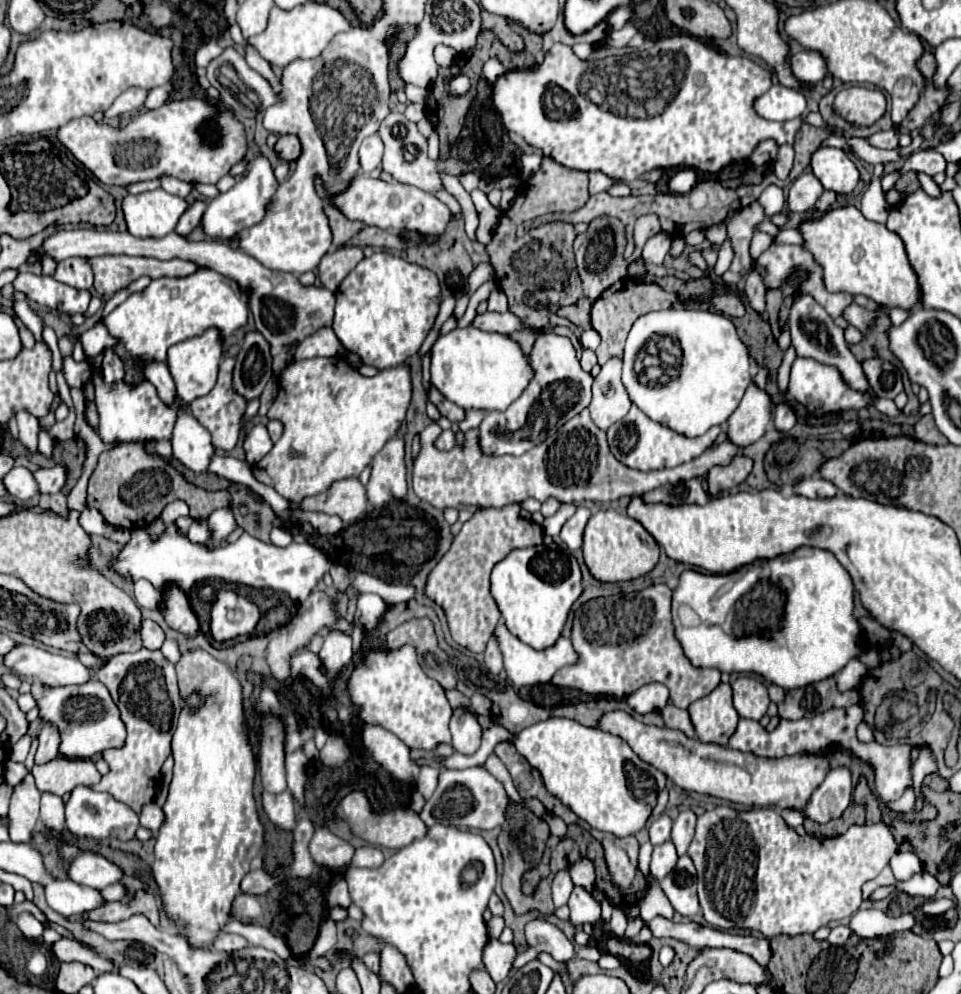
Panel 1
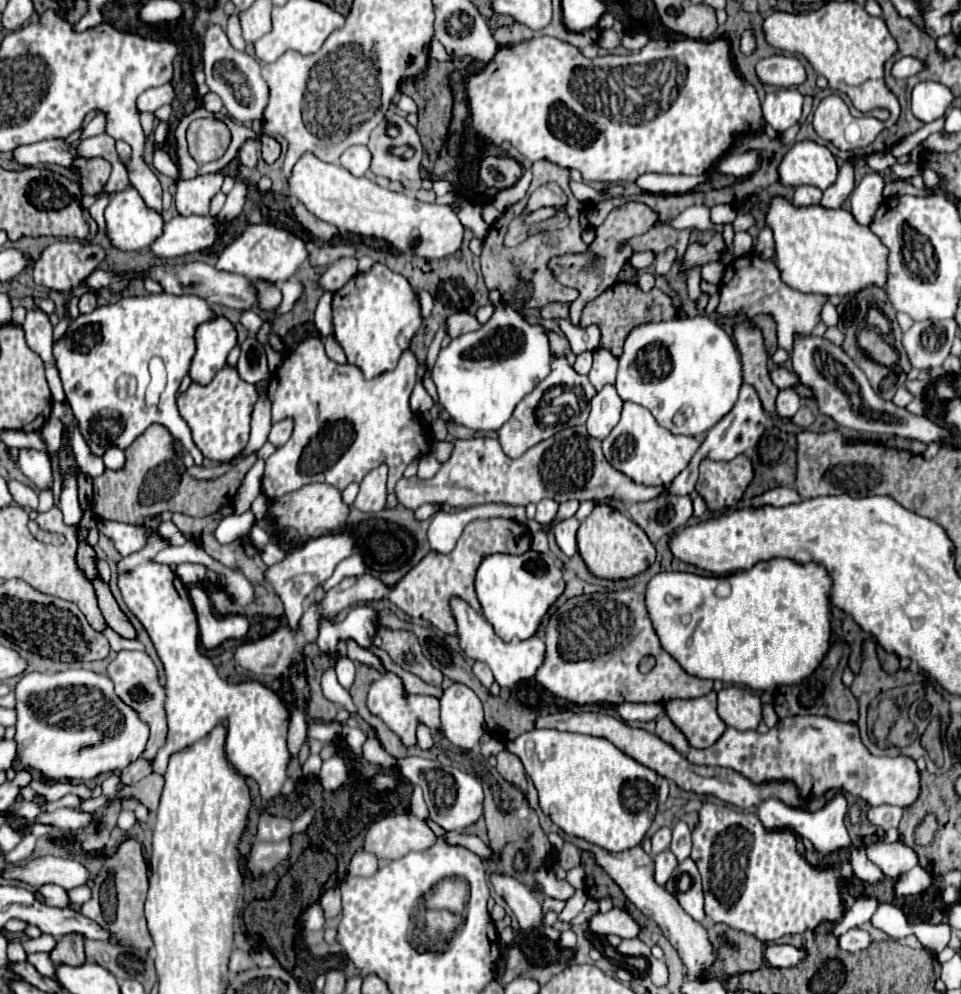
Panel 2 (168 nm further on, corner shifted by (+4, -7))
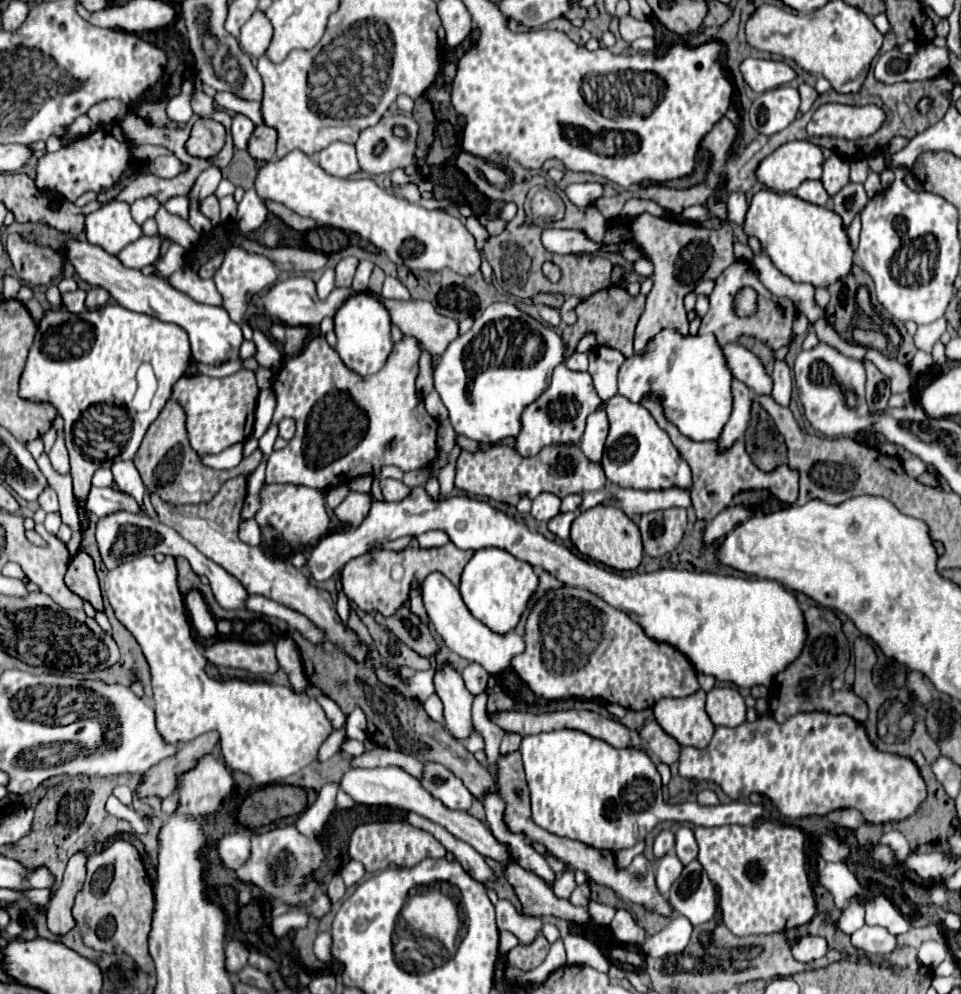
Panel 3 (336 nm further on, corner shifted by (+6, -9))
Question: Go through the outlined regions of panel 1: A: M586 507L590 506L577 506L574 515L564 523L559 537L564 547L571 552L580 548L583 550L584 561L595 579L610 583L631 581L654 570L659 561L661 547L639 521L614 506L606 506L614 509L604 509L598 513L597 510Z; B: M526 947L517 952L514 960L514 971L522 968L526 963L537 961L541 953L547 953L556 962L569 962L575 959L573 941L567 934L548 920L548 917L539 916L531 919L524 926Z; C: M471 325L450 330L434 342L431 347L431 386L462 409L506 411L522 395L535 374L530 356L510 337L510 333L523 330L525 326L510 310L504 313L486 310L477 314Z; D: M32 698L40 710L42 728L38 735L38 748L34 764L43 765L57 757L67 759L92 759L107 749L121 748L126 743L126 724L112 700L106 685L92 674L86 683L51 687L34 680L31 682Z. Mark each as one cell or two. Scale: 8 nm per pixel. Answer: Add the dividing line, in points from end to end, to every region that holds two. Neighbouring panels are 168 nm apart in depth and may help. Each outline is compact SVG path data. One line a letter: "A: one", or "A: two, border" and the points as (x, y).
A: two, border (593, 511), (585, 523), (581, 547)
B: one
C: two, border (472, 326), (481, 330), (509, 334)
D: two, border (43, 724), (49, 723), (57, 730), (60, 736), (57, 746), (59, 755)

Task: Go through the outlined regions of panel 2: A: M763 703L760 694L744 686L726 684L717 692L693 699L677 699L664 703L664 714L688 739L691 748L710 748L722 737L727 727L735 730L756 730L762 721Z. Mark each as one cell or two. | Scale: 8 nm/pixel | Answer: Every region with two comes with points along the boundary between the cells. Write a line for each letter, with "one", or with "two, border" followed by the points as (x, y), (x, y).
A: two, border (717, 693), (717, 714), (727, 726)

